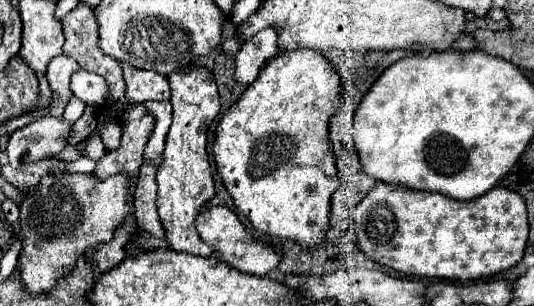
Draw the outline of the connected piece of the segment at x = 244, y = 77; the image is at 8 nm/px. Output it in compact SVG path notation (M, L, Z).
M273 26L263 28L253 38L249 38L235 56L235 80L241 84L251 84L261 68L281 52L277 44L277 30Z

